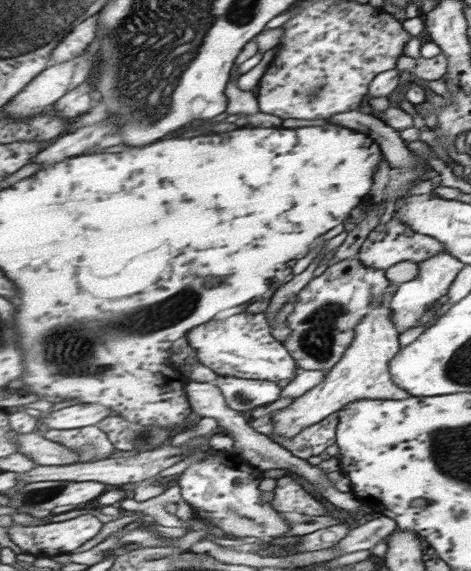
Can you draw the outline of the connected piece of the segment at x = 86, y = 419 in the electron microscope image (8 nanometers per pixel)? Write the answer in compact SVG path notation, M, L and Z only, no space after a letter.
M75 404L55 412L43 419L51 429L74 429L97 425L111 417L111 408L101 404Z

